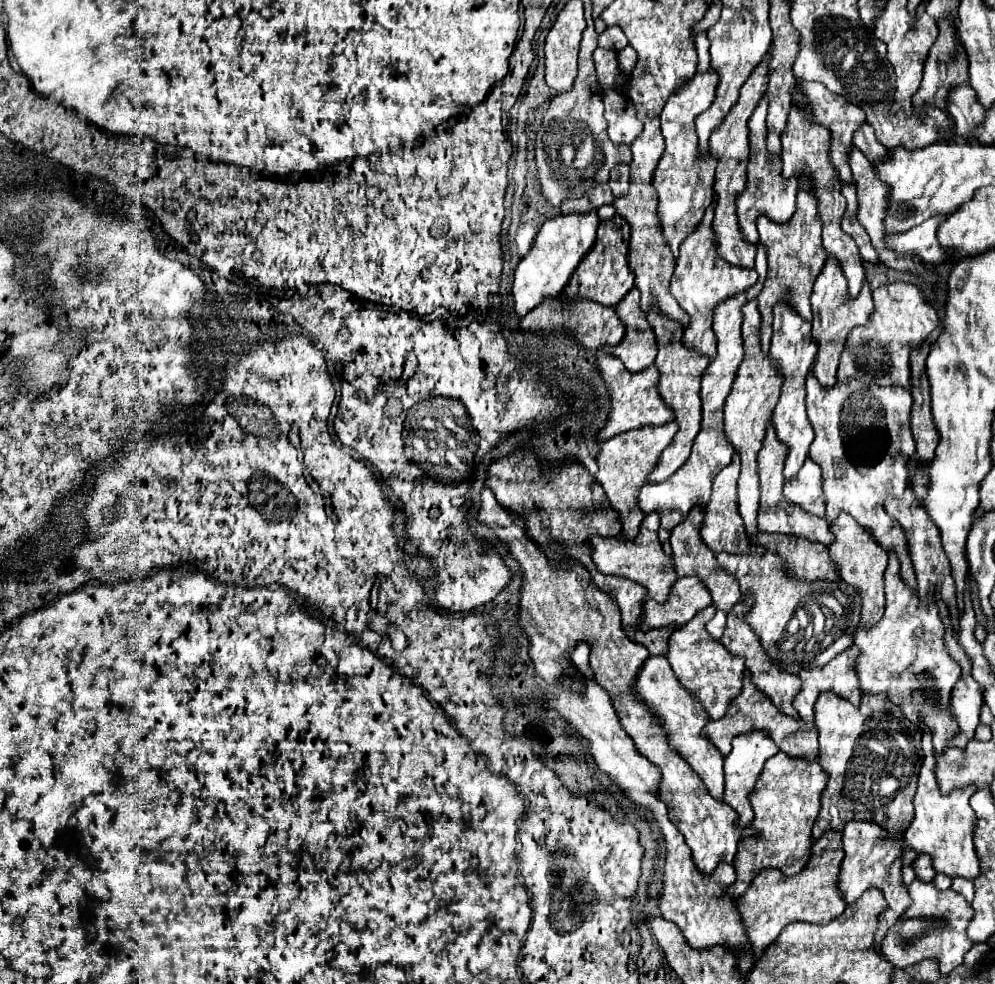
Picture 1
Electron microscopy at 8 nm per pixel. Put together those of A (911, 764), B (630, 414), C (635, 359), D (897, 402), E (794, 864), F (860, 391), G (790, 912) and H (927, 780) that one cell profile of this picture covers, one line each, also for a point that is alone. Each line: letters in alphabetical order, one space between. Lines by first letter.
A
B
C
D F
E
G
H

